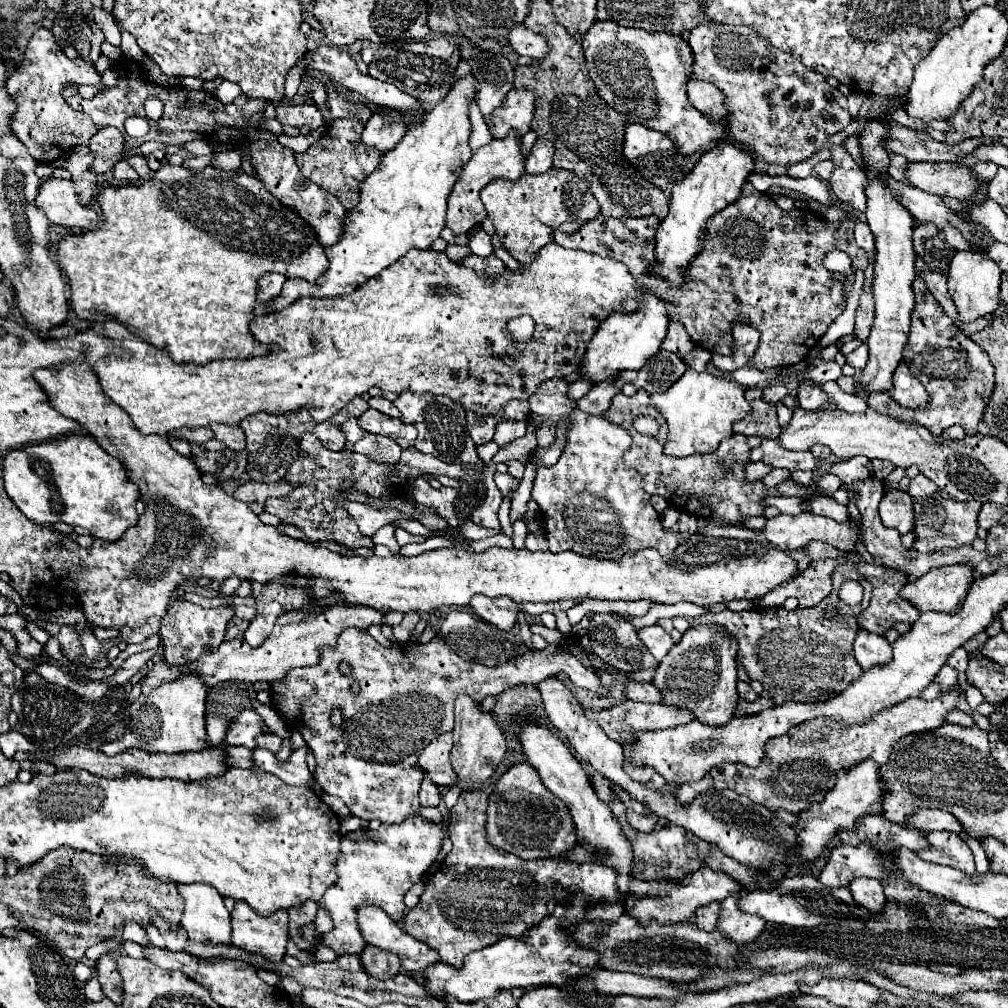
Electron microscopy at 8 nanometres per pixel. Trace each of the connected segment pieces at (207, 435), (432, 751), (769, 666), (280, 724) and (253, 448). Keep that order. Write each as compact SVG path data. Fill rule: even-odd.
M182 427L182 429L176 429L170 433L172 437L182 437L190 443L206 443L210 439L214 439L214 433L210 431L210 427L200 427L200 429L188 429L188 427Z
M444 733L426 745L418 757L418 767L430 777L430 781L446 791L454 785L454 769L450 765L450 749L452 749L452 733Z
M842 563L836 565L832 575L840 575L840 581L854 579L864 587L864 599L856 607L848 607L838 599L838 589L832 589L832 593L826 597L822 607L814 609L802 609L796 607L794 611L786 611L782 607L774 609L750 609L750 611L722 611L718 615L704 613L700 617L688 619L690 627L696 625L718 625L720 631L728 633L738 641L738 663L746 669L748 677L752 681L760 681L762 687L770 693L776 705L782 705L786 701L798 701L798 703L814 703L814 701L826 701L842 693L848 683L860 677L862 669L854 661L852 655L852 639L858 633L858 613L862 613L872 595L872 585L858 573L854 563ZM828 605L834 605L838 609L838 617L826 619L824 609Z
M248 685L248 693L250 693L250 697L254 699L254 701L252 701L252 709L262 713L262 719L264 719L266 727L268 727L274 735L278 735L278 737L282 737L282 739L290 739L290 731L286 729L286 723L280 719L280 715L278 715L272 707L258 703L258 699L256 699L256 691L254 691L252 685Z
M304 409L298 413L286 413L286 415L270 415L270 413L256 413L242 421L242 429L246 433L246 449L248 449L248 475L258 483L272 483L286 475L292 461L298 457L298 437L306 431L316 433L318 439L326 449L332 451L344 451L346 437L342 433L342 425L336 425L334 419L316 423L310 413Z

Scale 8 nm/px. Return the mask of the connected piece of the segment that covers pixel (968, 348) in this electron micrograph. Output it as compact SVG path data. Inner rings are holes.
M920 277L914 279L912 289L916 295L916 305L912 311L912 329L908 335L908 343L904 347L904 363L930 393L930 409L902 409L886 393L870 393L866 397L866 403L868 407L878 409L880 413L890 413L906 421L918 421L934 435L940 435L952 425L962 425L966 435L974 435L978 431L978 423L982 419L986 401L990 399L994 389L994 367L980 345L976 345L964 333L958 333L956 325L944 313L938 301L930 297L930 291L926 289L926 285L922 285Z

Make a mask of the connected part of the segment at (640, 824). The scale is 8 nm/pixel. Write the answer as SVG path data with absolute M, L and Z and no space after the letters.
M628 809L628 823L636 829L636 831L642 831L642 833L650 833L656 823L658 823L658 815L650 811L650 815L640 815L640 813L634 813Z

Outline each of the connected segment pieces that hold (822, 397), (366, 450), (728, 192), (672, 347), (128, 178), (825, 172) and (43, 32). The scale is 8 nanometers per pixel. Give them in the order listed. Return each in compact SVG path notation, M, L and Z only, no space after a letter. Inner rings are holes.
M804 379L804 381L798 385L796 401L798 401L798 407L802 407L802 409L806 409L806 411L816 411L816 409L820 409L820 407L828 401L828 395L826 395L816 383Z
M372 433L354 443L354 451L368 455L376 463L396 463L402 453L402 449L398 449L398 443L394 439Z
M720 143L700 157L692 173L672 189L670 211L662 219L656 233L654 273L660 273L660 277L674 281L674 285L682 285L682 273L694 259L694 253L698 253L698 241L702 241L702 229L706 229L706 221L714 213L718 213L718 209L734 203L740 197L740 189L752 171L752 155L732 143Z
M670 321L670 325L668 325L668 333L666 333L664 343L662 343L662 349L672 351L672 353L678 353L678 355L686 355L688 351L694 349L694 343L688 341L686 329L682 329L682 325Z
M118 161L116 165L114 165L114 177L118 179L118 181L124 181L124 183L138 183L140 181L140 177L138 177L138 173L128 165L128 161Z
M820 161L820 163L814 165L814 173L816 173L822 181L828 181L830 175L832 175L832 171L834 171L832 161Z
M38 27L26 47L20 67L12 71L6 85L8 93L18 103L18 111L12 117L12 129L38 163L52 163L54 159L62 157L62 153L70 153L76 145L88 145L90 137L96 133L96 125L84 113L74 111L64 101L62 89L66 85L95 85L100 86L101 91L107 89L101 84L101 75L96 73L92 63L84 59L70 61L56 45L52 31Z

